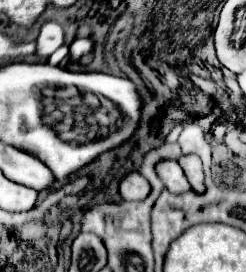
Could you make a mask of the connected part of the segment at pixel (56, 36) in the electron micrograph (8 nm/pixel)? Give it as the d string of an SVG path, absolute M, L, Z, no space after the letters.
M48 21L42 25L40 29L40 37L36 41L36 55L42 57L44 61L48 61L48 57L64 45L64 33L62 33L62 27L54 21Z

